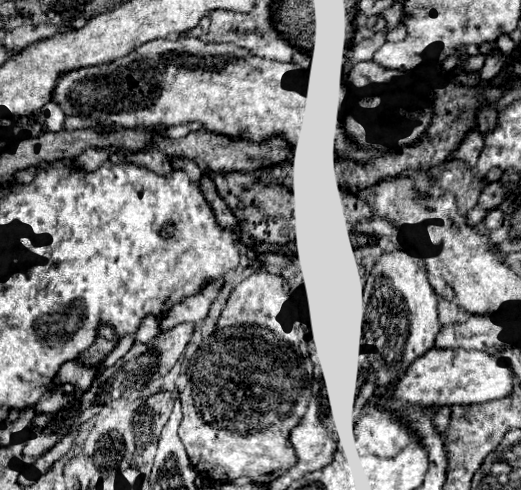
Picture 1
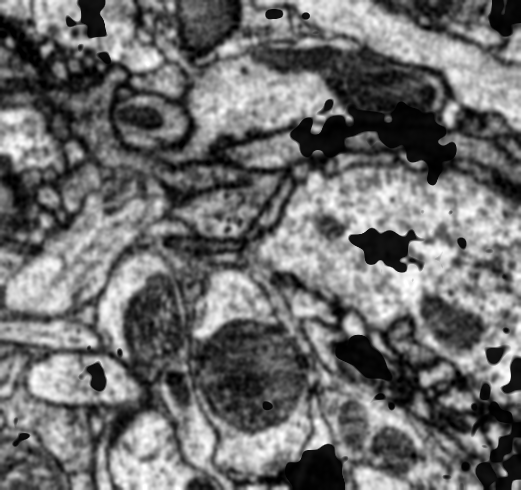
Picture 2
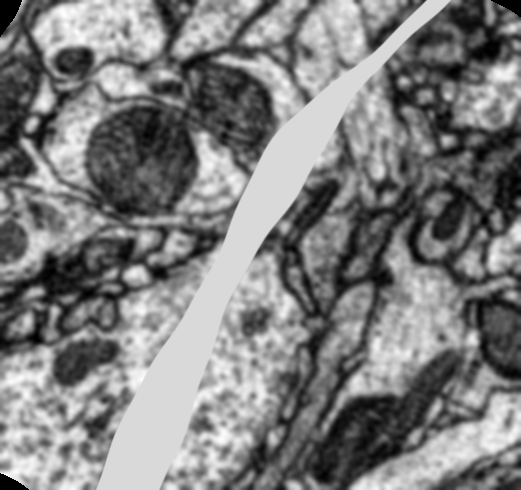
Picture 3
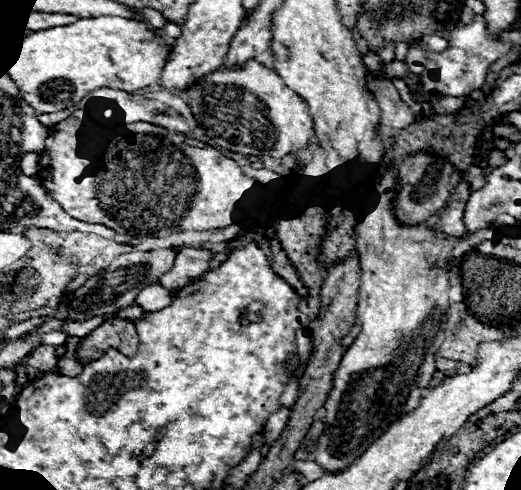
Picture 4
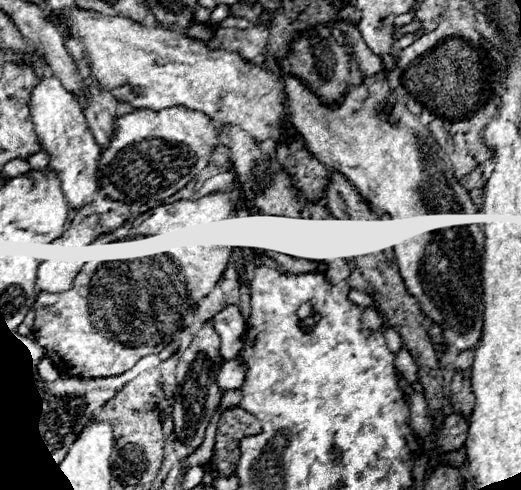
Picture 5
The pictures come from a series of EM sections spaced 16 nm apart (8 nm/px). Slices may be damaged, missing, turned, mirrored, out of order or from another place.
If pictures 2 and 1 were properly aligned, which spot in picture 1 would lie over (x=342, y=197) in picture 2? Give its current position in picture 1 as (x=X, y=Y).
(x=156, y=199)

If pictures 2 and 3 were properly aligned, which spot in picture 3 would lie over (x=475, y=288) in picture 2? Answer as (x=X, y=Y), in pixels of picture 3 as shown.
(x=95, y=395)

